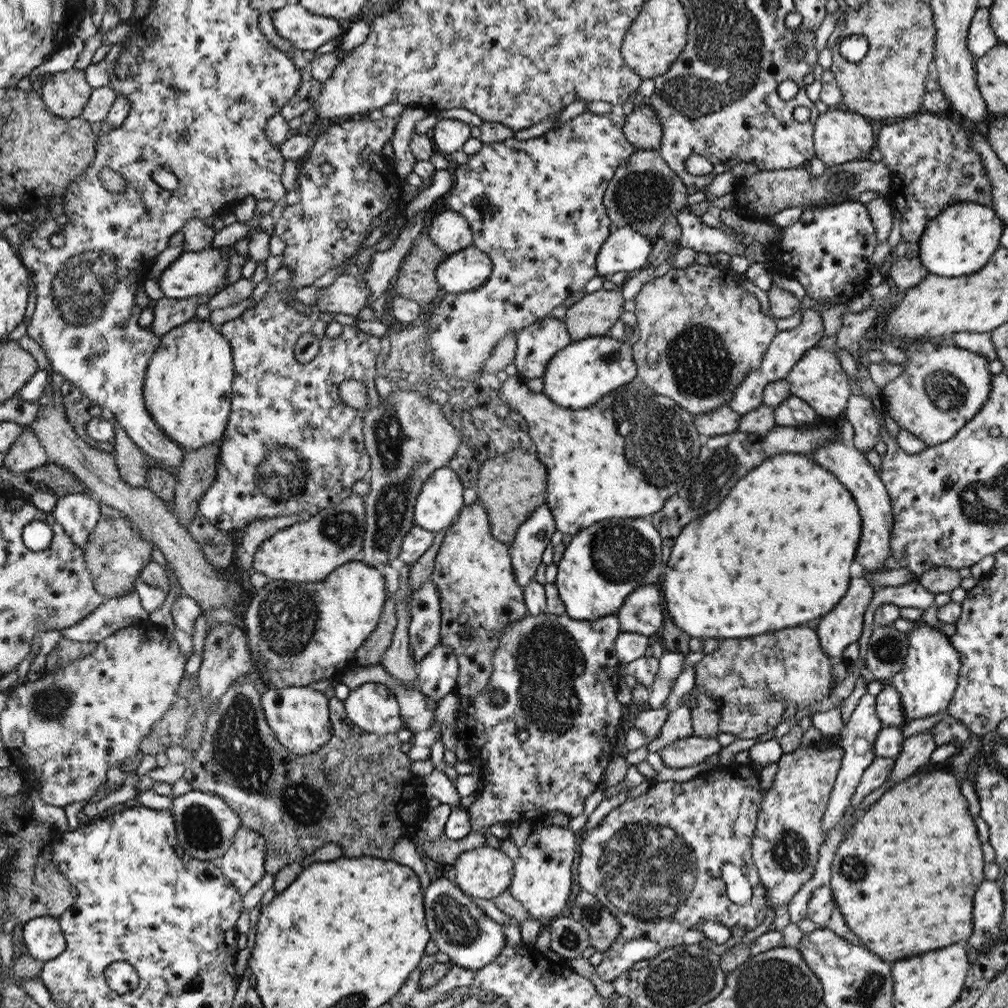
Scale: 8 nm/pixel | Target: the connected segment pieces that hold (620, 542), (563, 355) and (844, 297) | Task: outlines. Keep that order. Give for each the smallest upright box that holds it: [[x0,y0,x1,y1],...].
[[555,518,666,621],[541,334,638,410],[765,201,878,302]]

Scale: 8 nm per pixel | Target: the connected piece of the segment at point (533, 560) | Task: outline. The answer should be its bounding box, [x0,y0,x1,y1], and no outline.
[512,505,556,587]

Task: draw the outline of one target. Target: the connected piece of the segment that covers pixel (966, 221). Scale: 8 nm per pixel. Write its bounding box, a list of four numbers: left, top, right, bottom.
[919,202,1005,278]

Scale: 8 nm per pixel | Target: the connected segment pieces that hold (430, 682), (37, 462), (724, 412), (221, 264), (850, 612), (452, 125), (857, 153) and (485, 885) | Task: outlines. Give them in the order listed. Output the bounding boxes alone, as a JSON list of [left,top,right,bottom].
[[417,643,459,702],[3,426,49,475],[695,404,742,438],[158,248,230,299],[816,578,874,662],[433,118,471,153],[814,108,874,168],[451,844,512,901]]

